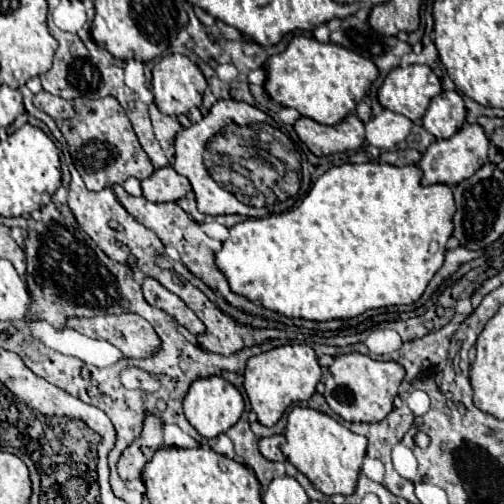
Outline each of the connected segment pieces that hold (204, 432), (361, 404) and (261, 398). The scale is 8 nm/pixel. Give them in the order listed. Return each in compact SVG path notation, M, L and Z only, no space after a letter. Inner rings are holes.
M209 376L209 378L197 378L185 400L183 400L183 408L185 408L185 416L189 420L189 424L205 438L215 438L219 436L221 432L227 432L227 428L231 428L239 416L243 414L245 410L245 402L243 402L243 396L241 392L231 384L227 382L225 378L221 376Z
M349 352L335 356L335 362L325 374L325 400L333 412L337 412L347 422L379 422L393 410L393 400L397 396L399 384L405 370L397 362L373 360L361 352Z
M285 344L269 352L251 356L243 376L245 376L243 388L249 396L253 412L257 414L263 426L273 426L281 418L283 410L287 410L295 402L307 402L315 394L315 386L321 380L321 366L311 346Z

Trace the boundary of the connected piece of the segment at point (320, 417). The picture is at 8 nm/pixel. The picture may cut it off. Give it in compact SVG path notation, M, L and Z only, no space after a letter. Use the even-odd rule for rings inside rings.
M295 406L287 418L285 438L287 440L281 446L283 454L297 470L301 470L311 480L311 484L317 490L329 496L353 494L357 476L359 476L359 468L361 468L361 460L367 448L365 436L351 432L349 428L339 424L335 418L331 418L325 412L305 408L305 406Z

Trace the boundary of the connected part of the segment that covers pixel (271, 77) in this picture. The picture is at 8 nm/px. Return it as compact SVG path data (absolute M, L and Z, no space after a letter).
M295 36L287 50L281 54L275 54L267 60L265 64L267 68L267 82L265 82L265 90L267 94L281 106L289 106L295 108L301 116L313 118L319 124L327 124L333 126L337 122L341 122L345 116L355 112L357 102L365 96L365 92L369 90L371 82L379 76L377 66L371 60L365 60L363 56L355 54L353 50L347 50L343 46L337 44L323 44L311 36Z

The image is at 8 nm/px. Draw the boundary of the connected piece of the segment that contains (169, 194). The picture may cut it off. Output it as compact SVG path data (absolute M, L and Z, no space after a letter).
M171 166L155 170L153 176L141 182L143 196L151 202L177 202L191 192L191 184L185 176L177 174Z

